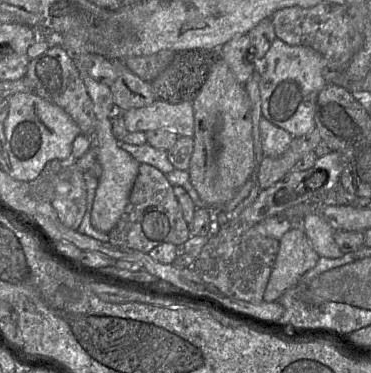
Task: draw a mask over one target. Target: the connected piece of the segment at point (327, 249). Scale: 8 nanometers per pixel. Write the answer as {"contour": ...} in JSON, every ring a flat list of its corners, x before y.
{"contour":[[309,213,304,217,303,230,320,257,339,258,343,256,344,253,334,239,335,230,318,214]]}

